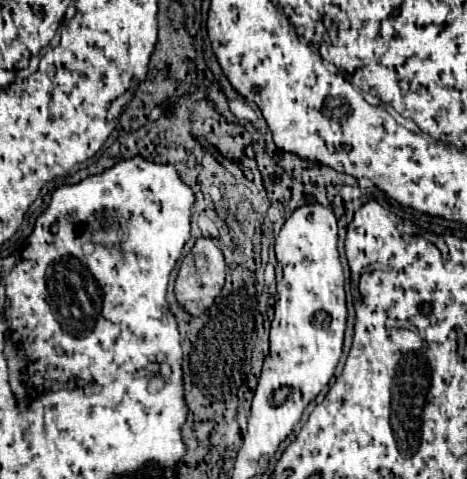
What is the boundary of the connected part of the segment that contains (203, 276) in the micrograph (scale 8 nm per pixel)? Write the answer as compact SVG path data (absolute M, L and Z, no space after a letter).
M200 237L192 247L192 251L182 259L182 265L176 277L178 303L192 315L204 313L224 287L224 269L226 269L226 263L218 245L210 237Z

